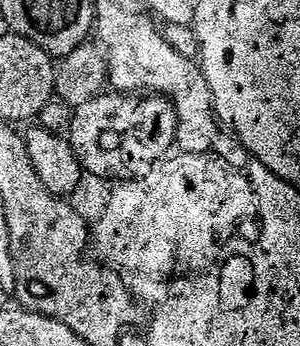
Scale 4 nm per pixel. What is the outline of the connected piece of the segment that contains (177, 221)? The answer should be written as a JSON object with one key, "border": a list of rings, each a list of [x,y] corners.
{"border":[[[186,152],[173,155],[171,158],[163,159],[156,165],[156,167],[150,169],[150,171],[139,180],[127,180],[127,187],[120,188],[120,192],[116,192],[115,196],[112,196],[112,201],[108,206],[108,212],[105,212],[104,220],[99,222],[100,236],[96,236],[95,240],[100,240],[100,252],[104,252],[104,256],[108,256],[108,260],[116,260],[116,264],[124,265],[128,274],[134,274],[134,272],[137,272],[140,276],[188,278],[193,274],[203,273],[205,269],[211,265],[208,263],[215,258],[216,247],[219,246],[220,239],[222,239],[227,232],[234,231],[235,228],[251,214],[251,212],[253,215],[255,208],[256,195],[254,194],[252,184],[248,180],[247,175],[245,175],[241,169],[230,166],[230,162],[226,162],[221,156],[215,155],[211,152]]]}

